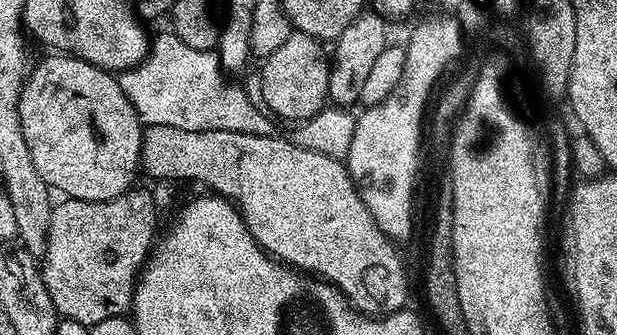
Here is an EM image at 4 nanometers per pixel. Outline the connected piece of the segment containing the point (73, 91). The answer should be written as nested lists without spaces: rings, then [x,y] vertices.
[[[48,53],[33,71],[31,68],[25,74],[16,112],[22,121],[22,137],[30,149],[34,169],[38,169],[38,177],[42,177],[49,188],[60,190],[61,196],[82,201],[110,201],[132,190],[137,182],[144,127],[113,72],[90,65],[77,55]]]

